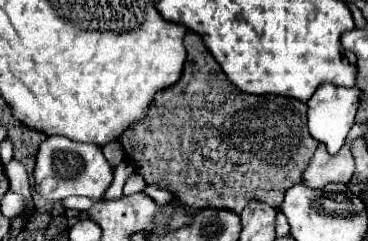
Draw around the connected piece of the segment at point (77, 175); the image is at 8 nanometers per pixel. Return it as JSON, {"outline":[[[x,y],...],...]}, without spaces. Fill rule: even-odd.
{"outline":[[[47,136],[47,140],[41,142],[37,150],[33,178],[35,178],[35,184],[33,184],[35,194],[49,202],[63,200],[71,194],[89,196],[89,198],[99,200],[113,180],[113,168],[105,160],[101,146],[73,142],[65,136]]]}

